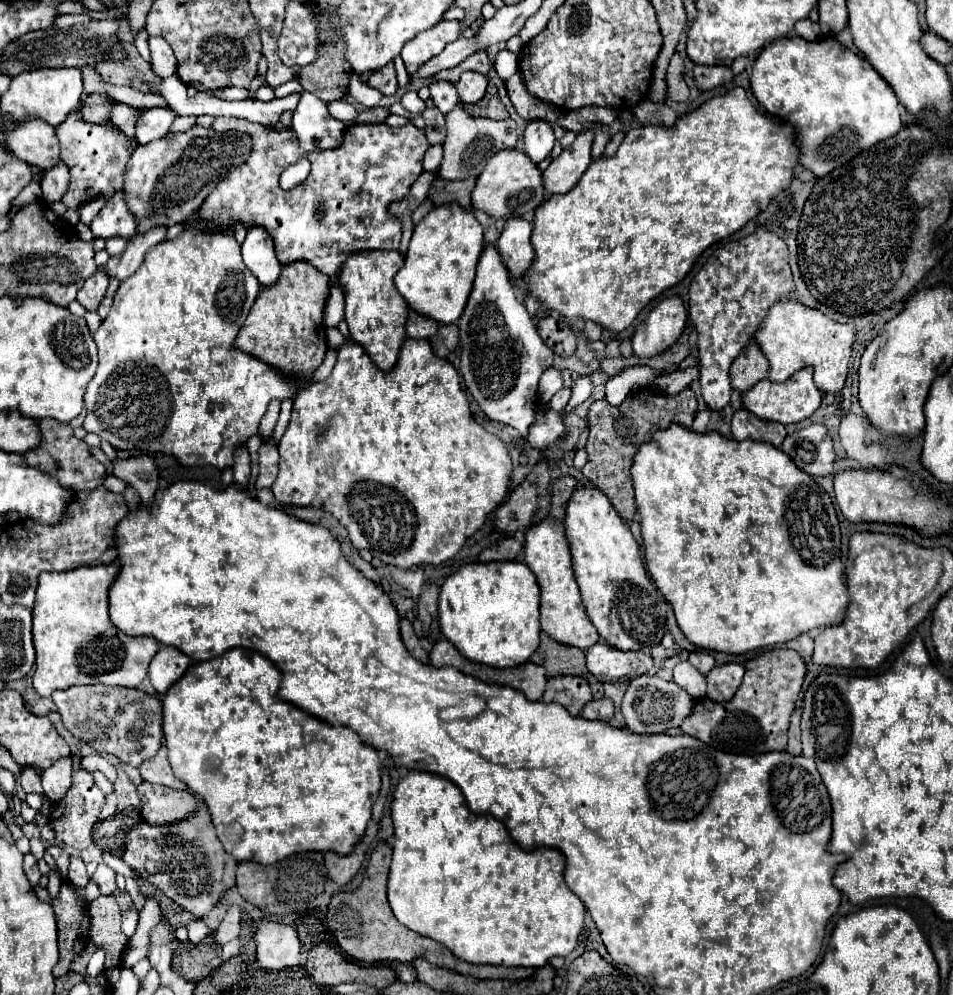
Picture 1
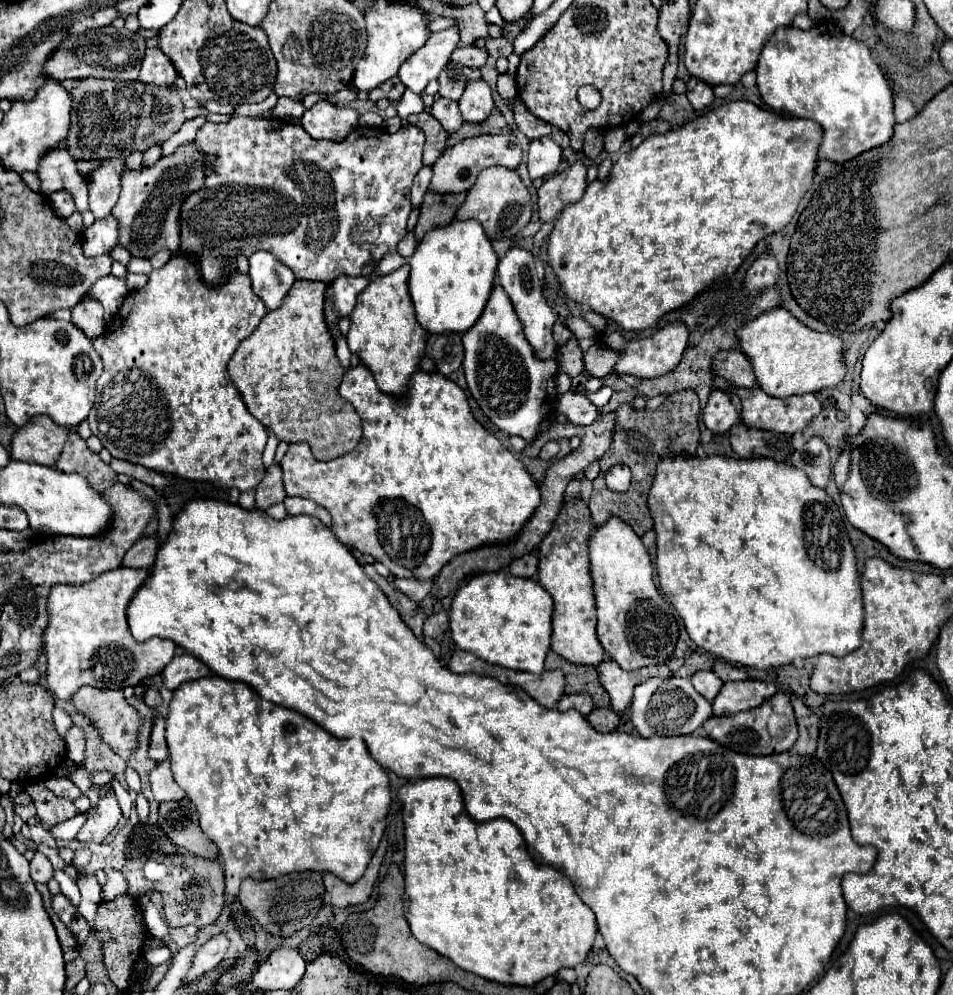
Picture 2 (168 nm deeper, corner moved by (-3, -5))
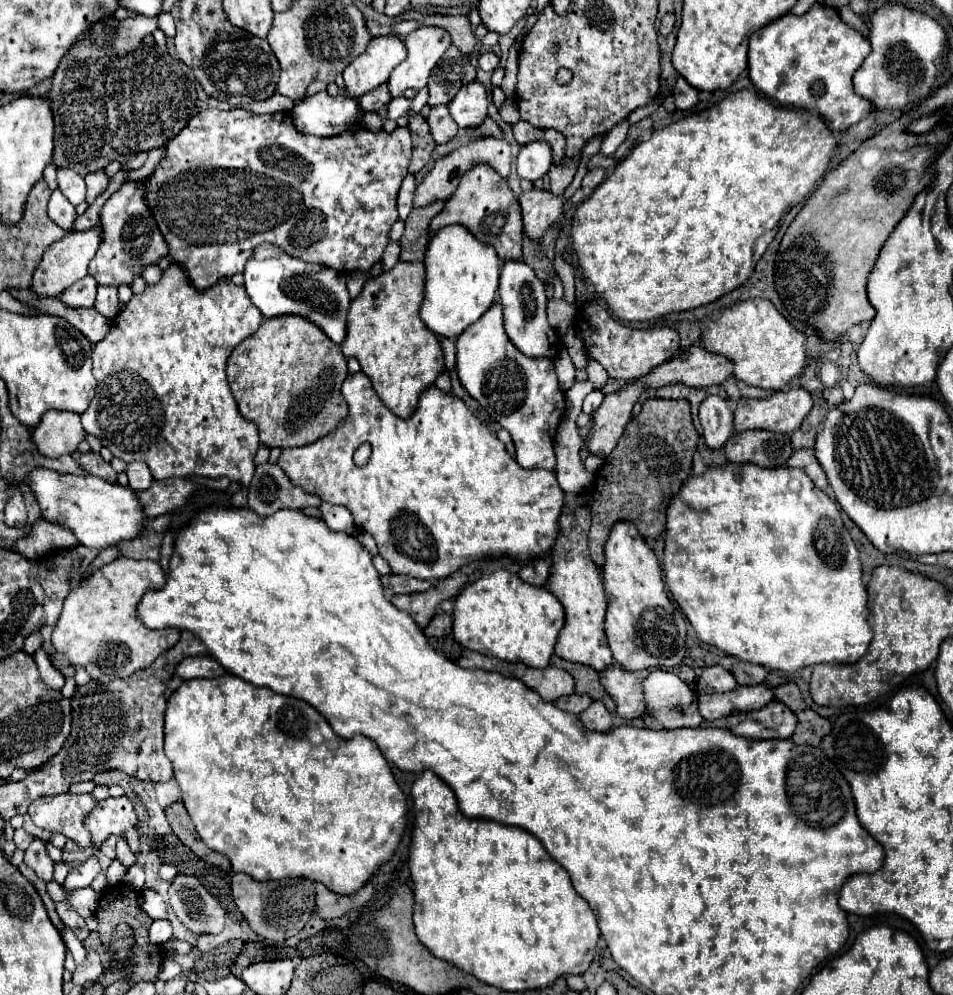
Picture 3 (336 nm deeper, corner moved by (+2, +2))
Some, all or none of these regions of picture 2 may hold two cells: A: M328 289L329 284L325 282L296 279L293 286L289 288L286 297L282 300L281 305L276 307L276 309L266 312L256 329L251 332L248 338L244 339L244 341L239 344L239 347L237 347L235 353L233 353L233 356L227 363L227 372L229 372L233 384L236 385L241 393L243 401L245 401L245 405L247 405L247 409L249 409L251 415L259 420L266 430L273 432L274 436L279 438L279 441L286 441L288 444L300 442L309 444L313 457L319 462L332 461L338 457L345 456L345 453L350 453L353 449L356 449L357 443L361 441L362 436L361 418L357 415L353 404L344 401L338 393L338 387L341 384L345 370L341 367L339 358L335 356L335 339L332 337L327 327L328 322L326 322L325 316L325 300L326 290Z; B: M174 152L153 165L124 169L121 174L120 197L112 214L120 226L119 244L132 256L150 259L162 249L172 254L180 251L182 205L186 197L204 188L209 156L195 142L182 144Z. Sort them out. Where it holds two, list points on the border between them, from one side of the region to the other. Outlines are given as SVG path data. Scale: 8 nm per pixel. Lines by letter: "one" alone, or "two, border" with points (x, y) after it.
A: one
B: one

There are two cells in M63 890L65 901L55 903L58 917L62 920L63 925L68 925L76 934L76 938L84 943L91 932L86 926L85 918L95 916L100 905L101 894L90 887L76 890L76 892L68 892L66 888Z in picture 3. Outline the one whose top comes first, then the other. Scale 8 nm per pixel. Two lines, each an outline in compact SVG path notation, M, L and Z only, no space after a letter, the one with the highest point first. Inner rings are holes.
M87 887L76 890L76 892L68 892L63 888L65 893L65 902L68 902L84 918L95 916L96 910L100 905L101 894Z
M68 902L55 903L55 907L63 925L68 925L74 934L76 934L76 938L84 943L91 932L88 930L88 926L86 926L85 918L80 916Z

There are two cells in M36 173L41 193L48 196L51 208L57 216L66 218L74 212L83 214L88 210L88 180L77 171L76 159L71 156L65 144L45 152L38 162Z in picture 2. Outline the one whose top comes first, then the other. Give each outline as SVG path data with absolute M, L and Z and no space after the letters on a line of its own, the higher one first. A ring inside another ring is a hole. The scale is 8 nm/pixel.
M65 144L45 152L38 162L36 173L43 195L49 196L59 190L69 191L75 200L76 212L83 214L88 210L88 180L77 171L76 159Z
M59 190L51 193L48 200L53 212L61 218L70 217L72 213L76 212L75 200L69 191Z

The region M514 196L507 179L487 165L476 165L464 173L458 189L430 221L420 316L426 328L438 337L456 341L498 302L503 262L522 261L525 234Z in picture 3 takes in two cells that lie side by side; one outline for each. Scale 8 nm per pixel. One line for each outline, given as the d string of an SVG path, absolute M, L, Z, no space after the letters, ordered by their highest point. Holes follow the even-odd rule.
M476 165L464 173L458 189L436 217L430 221L429 237L450 225L464 226L476 240L496 249L503 262L522 261L523 258L523 220L520 206L507 184L507 179L499 176L487 165Z
M450 225L429 239L423 262L425 287L421 320L438 337L456 341L468 326L477 322L498 302L503 261L493 246L476 240L466 227Z

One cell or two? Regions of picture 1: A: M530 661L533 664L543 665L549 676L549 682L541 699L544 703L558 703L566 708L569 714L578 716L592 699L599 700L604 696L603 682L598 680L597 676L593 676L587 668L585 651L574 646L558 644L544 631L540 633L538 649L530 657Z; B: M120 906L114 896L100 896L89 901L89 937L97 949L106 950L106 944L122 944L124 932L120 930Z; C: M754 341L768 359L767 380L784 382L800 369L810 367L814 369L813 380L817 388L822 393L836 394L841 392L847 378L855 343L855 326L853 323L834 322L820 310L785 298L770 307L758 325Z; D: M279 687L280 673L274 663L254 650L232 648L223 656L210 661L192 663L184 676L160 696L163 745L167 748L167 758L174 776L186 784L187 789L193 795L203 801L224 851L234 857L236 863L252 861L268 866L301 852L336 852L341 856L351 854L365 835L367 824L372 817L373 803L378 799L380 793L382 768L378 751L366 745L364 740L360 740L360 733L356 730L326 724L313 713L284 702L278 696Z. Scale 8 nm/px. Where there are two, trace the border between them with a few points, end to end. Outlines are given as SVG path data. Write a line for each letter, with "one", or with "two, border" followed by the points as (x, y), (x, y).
A: two, border (549, 679), (567, 674), (580, 676), (589, 686), (593, 698)
B: one
C: one
D: one

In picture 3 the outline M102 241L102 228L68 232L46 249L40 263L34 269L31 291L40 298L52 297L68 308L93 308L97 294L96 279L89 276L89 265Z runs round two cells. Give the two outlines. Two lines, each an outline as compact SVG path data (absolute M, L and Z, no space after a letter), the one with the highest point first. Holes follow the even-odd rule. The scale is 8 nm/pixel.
M98 225L97 228L88 231L68 232L64 238L53 242L34 269L31 291L40 298L42 296L52 298L60 296L74 282L79 282L84 276L89 275L90 261L96 255L101 241L102 228L101 225Z
M84 276L82 280L66 288L60 294L59 301L68 308L93 308L98 285L92 276Z

